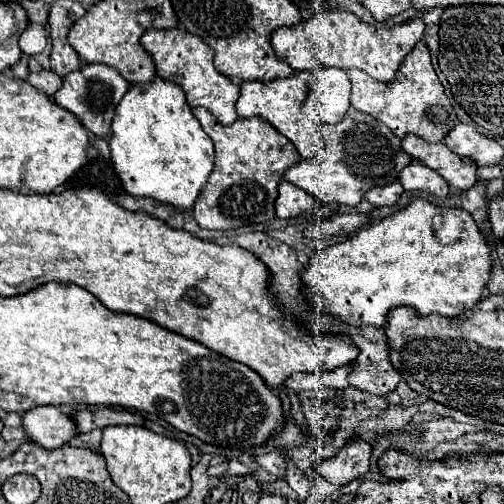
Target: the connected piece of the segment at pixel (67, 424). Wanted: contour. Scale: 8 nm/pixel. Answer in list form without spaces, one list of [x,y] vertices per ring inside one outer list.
[[[36,406],[22,414],[22,428],[26,438],[40,444],[42,448],[60,448],[76,436],[76,424],[56,406]]]

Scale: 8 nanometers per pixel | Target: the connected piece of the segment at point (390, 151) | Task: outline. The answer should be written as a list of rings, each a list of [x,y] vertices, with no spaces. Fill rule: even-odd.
[[[352,106],[342,122],[318,124],[318,130],[322,136],[322,150],[316,154],[316,158],[300,160],[296,166],[288,168],[284,172],[284,180],[306,190],[324,204],[356,206],[366,190],[390,184],[412,160],[406,152],[402,152],[400,138],[392,134],[386,124],[358,112]]]

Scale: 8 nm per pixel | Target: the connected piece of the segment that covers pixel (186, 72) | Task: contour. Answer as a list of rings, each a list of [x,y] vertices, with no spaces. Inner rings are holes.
[[[152,28],[142,36],[140,42],[152,54],[156,72],[162,78],[172,80],[182,86],[190,106],[204,106],[222,124],[232,124],[238,120],[234,104],[238,100],[240,88],[232,80],[224,78],[224,74],[216,72],[216,68],[212,64],[214,52],[212,52],[212,48],[208,48],[208,44],[204,44],[204,40],[200,40],[196,34],[190,34],[188,30],[180,30],[180,28],[174,28],[174,30],[172,28],[170,30],[158,30],[158,28],[154,30]]]

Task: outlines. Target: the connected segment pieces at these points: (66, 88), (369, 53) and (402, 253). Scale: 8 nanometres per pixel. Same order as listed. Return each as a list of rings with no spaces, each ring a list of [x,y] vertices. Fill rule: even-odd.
[[[82,64],[78,70],[64,76],[62,88],[54,94],[54,100],[58,106],[70,110],[78,116],[78,120],[98,138],[110,136],[110,124],[114,118],[114,108],[128,92],[128,82],[122,78],[122,74],[106,64]]]
[[[342,8],[324,10],[310,20],[302,20],[298,24],[280,26],[272,32],[272,46],[286,64],[294,70],[306,68],[322,68],[336,66],[342,70],[358,68],[370,74],[374,80],[390,82],[400,68],[406,54],[424,38],[424,22],[420,18],[410,18],[408,22],[394,28],[376,28],[356,14],[350,14]]]
[[[418,198],[406,208],[360,228],[348,240],[316,252],[310,258],[310,268],[302,278],[313,317],[317,317],[320,310],[334,314],[356,328],[362,324],[384,328],[388,324],[388,310],[396,306],[412,306],[422,316],[460,316],[482,298],[482,290],[490,280],[490,266],[490,246],[470,212],[462,208],[442,208]]]

